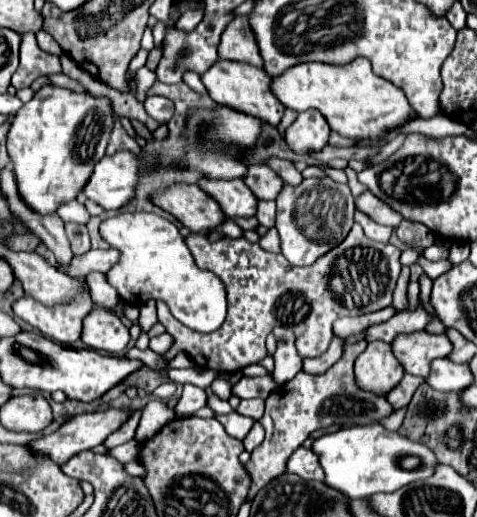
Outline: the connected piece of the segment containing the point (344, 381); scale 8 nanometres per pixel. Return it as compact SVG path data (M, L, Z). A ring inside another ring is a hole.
M365 340L347 346L343 352L343 358L325 374L311 376L305 372L299 372L291 382L277 386L269 394L265 402L265 414L259 420L261 426L265 428L265 440L251 452L251 460L245 464L245 470L253 478L249 498L253 498L265 484L269 484L273 478L285 472L287 458L309 438L313 430L327 428L331 424L339 424L339 426L375 424L381 418L387 418L389 414L393 414L393 406L389 404L387 396L373 396L371 392L357 388L354 362L366 347Z

